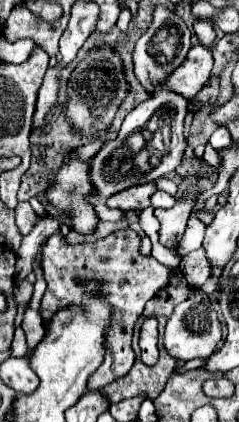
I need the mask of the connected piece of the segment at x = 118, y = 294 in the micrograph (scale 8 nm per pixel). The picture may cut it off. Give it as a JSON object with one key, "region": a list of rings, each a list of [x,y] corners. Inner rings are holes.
{"region":[[[131,228],[117,230],[93,244],[91,242],[69,244],[61,232],[53,234],[41,246],[41,270],[43,270],[43,278],[47,282],[47,290],[41,300],[43,320],[49,320],[51,314],[65,308],[67,304],[81,302],[83,290],[79,286],[75,286],[75,282],[73,282],[75,278],[94,281],[96,280],[95,276],[99,277],[99,274],[103,274],[101,278],[108,280],[99,289],[90,288],[90,285],[85,288],[87,292],[101,292],[101,296],[109,304],[113,304],[113,320],[111,320],[111,328],[107,332],[107,342],[105,342],[105,346],[107,346],[105,360],[99,366],[99,370],[89,378],[89,388],[103,388],[109,382],[125,376],[129,372],[129,368],[133,366],[133,358],[135,358],[133,348],[131,348],[133,326],[139,320],[139,316],[143,314],[145,302],[149,298],[153,298],[161,290],[161,286],[165,286],[169,270],[163,264],[159,264],[153,256],[141,254],[141,236]],[[159,278],[165,278],[165,282],[161,282]],[[143,282],[145,282],[147,290],[143,290]]]}

